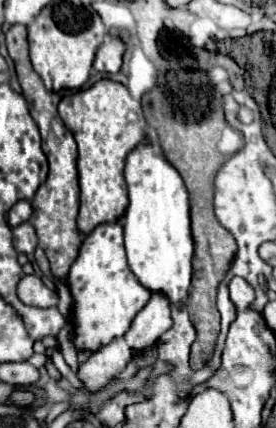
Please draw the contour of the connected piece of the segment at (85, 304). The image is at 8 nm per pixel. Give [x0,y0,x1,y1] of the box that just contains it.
[67,223,151,353]

